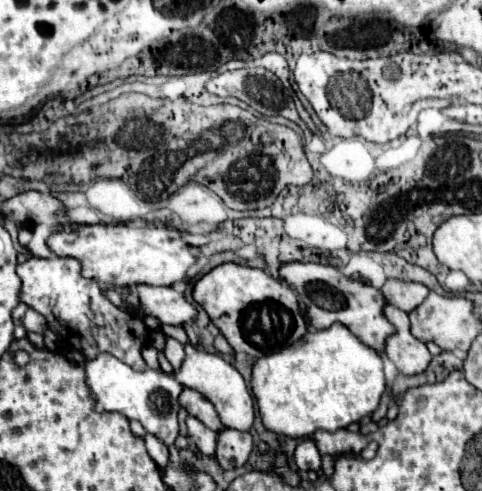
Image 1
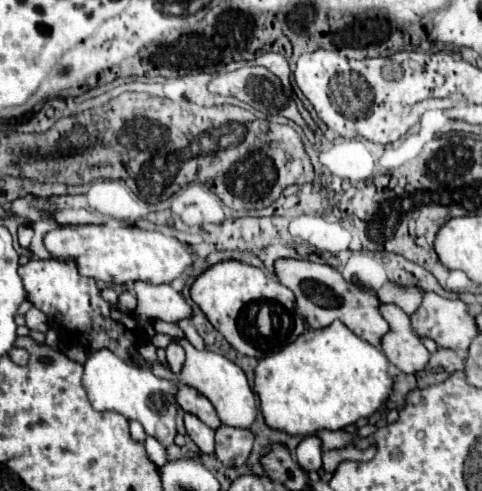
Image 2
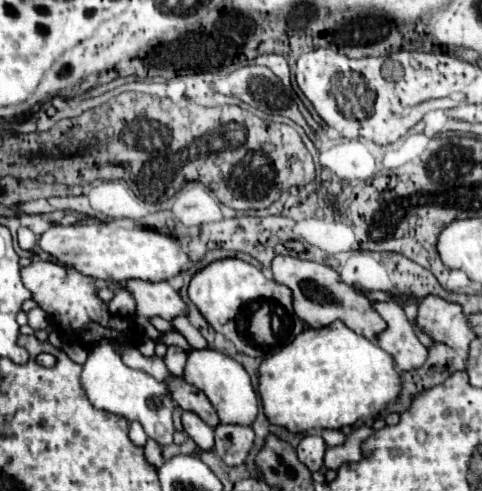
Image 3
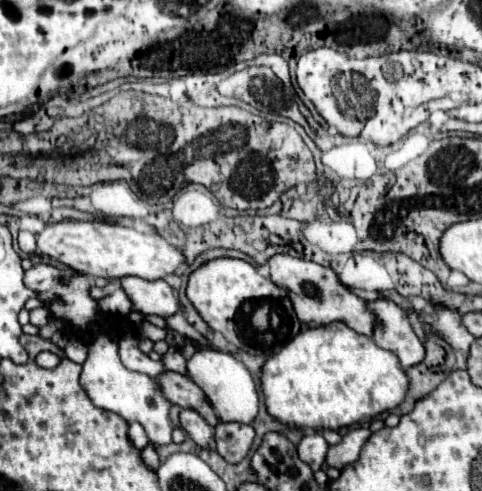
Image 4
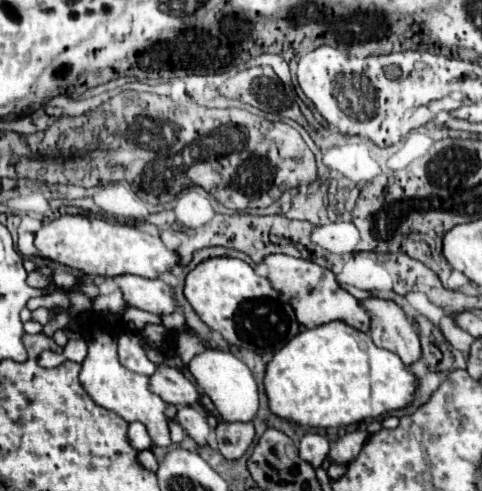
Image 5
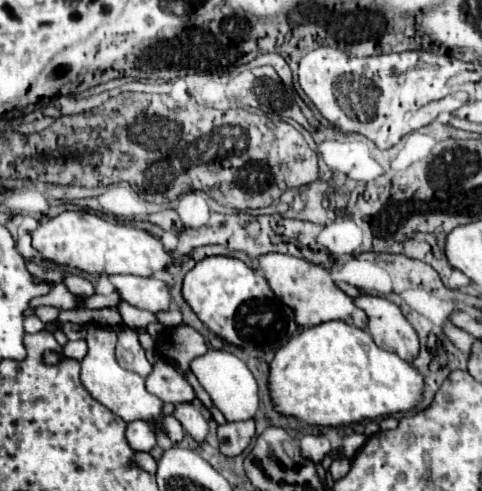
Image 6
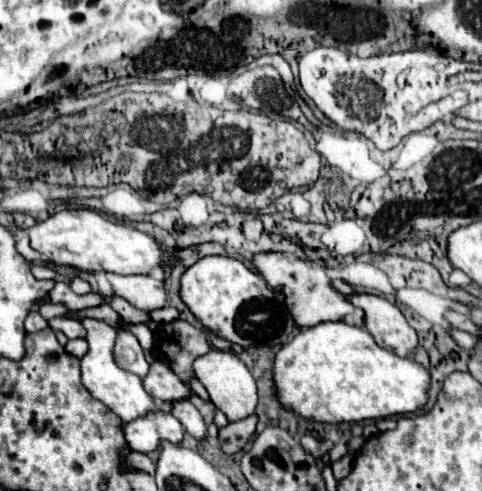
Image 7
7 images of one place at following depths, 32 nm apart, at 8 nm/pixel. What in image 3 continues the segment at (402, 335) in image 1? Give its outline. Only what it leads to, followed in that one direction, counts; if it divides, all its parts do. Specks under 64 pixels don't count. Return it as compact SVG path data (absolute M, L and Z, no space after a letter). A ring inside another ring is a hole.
M376 302L374 308L388 324L388 328L378 336L378 346L392 356L396 368L404 372L420 368L428 358L428 350L418 340L402 306L396 302Z

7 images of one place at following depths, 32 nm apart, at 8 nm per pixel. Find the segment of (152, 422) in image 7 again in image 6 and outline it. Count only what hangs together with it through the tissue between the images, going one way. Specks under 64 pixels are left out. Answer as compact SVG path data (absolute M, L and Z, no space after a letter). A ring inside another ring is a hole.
M174 418L166 420L166 432L168 432L168 436L170 436L172 442L180 442L184 438L184 430L182 430L180 422L174 420ZM142 420L130 422L126 430L126 438L136 452L146 452L146 422Z

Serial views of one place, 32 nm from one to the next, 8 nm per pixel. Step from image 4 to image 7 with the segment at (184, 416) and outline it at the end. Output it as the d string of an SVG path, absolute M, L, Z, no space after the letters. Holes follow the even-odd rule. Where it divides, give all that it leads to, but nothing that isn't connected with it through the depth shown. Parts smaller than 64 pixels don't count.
M180 400L174 402L172 408L172 416L180 420L180 424L184 426L184 430L188 434L192 434L196 440L202 440L208 432L208 426L204 424L204 418L200 416L200 412L194 408L194 404L190 400Z

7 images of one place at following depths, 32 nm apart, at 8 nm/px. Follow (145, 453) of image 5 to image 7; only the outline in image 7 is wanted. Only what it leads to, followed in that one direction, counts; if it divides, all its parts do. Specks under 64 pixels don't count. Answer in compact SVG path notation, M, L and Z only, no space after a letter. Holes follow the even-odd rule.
M130 452L126 456L126 468L128 470L142 470L142 472L148 472L148 474L154 474L156 470L156 464L142 452Z

